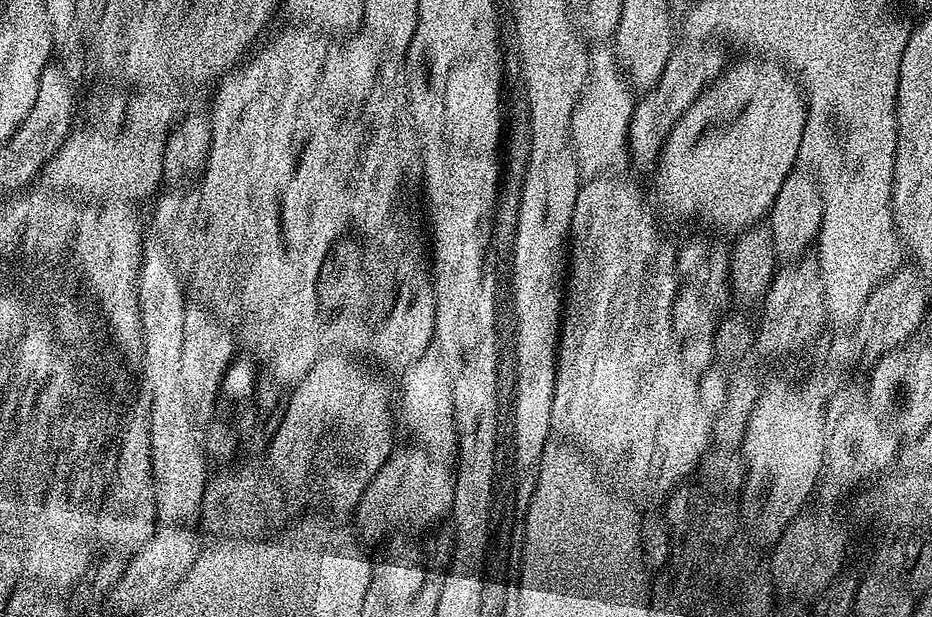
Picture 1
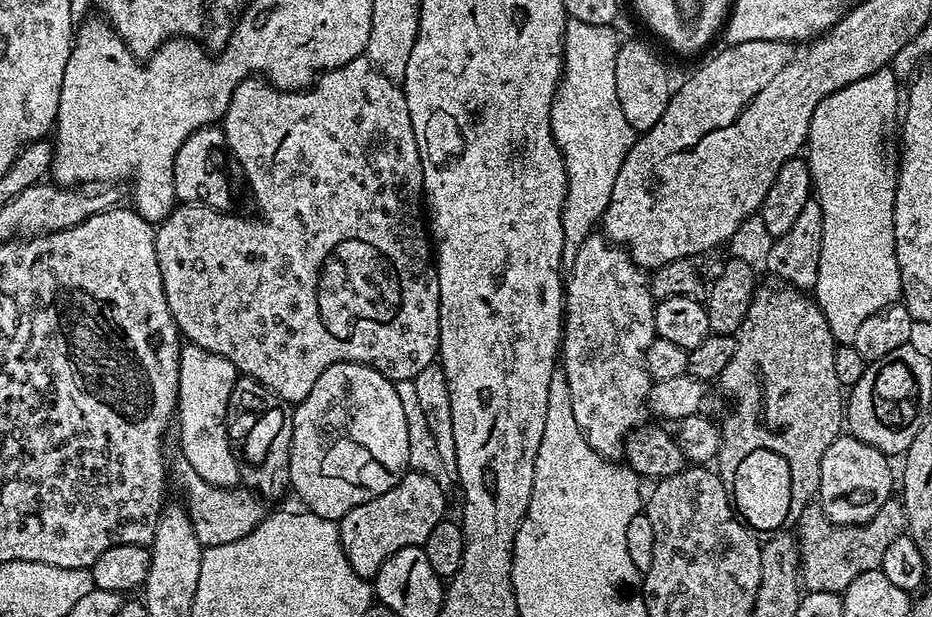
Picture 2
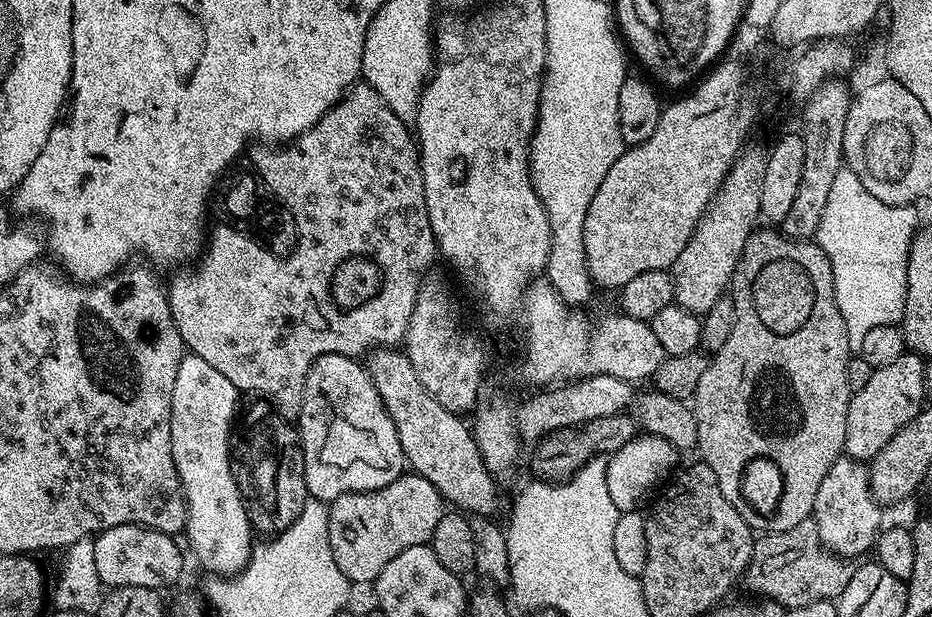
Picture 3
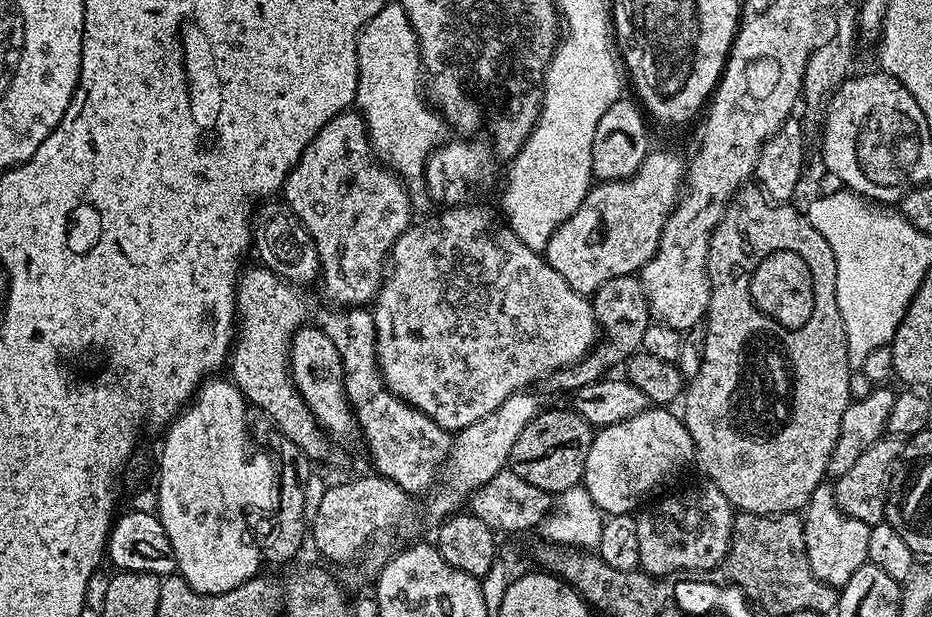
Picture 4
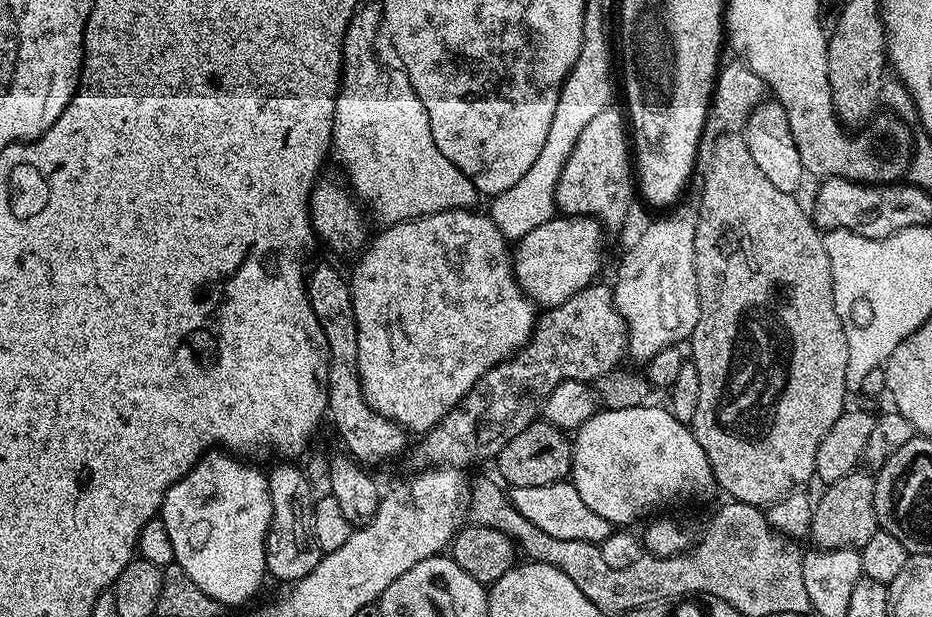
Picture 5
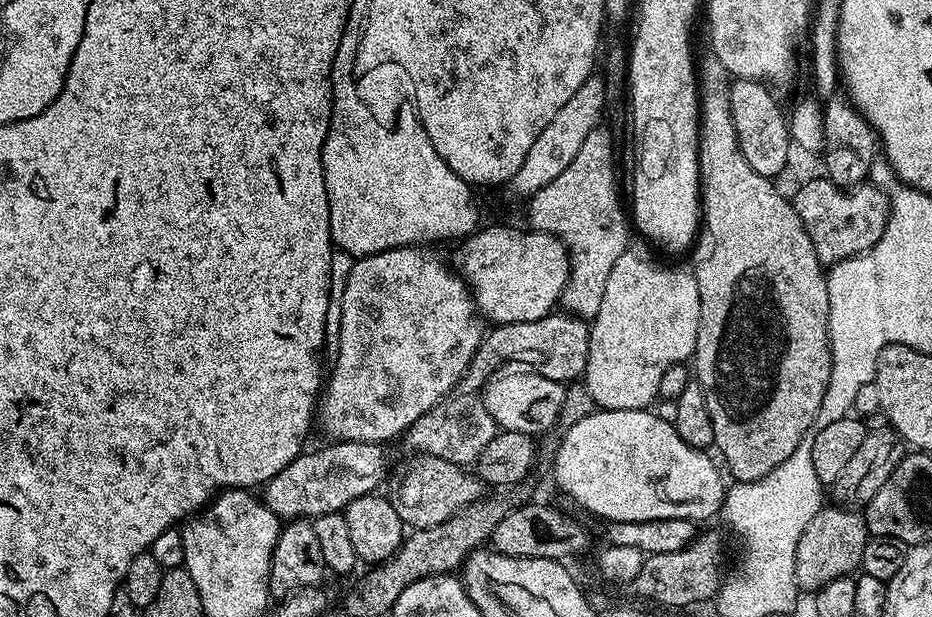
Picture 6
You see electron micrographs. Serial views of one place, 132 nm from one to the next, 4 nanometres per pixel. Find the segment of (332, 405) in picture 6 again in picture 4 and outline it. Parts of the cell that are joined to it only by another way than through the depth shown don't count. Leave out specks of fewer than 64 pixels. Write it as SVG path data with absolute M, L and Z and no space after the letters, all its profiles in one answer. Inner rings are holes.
M476 203L445 207L429 220L417 219L401 234L398 242L394 242L390 267L371 309L376 327L376 361L380 364L380 373L386 386L398 398L422 410L426 418L438 422L438 426L453 434L470 426L470 422L478 422L478 418L486 418L486 414L498 410L498 406L502 406L502 402L516 392L531 389L535 380L536 383L543 381L550 373L577 364L598 343L598 325L591 299L583 292L575 292L570 282L566 282L566 278L562 278L562 274L558 274L558 270L554 270L554 266L550 266L541 253L530 250L530 246L526 246L526 242L522 242L522 238L518 238L518 234L514 234L514 230L503 219L497 216L496 220L490 209Z

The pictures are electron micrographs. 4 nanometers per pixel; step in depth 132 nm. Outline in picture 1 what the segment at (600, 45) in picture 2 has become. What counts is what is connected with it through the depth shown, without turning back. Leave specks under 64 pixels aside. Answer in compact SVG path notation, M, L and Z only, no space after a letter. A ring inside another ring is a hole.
M608 46L597 48L600 49L593 51L588 61L588 82L572 115L572 148L585 181L616 178L630 168L628 131L632 122L634 92L616 62L615 51Z

